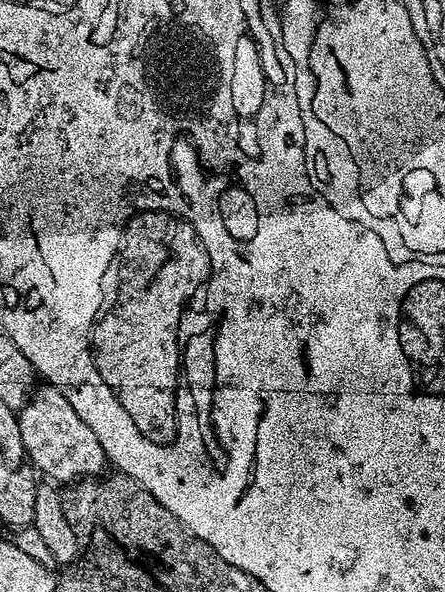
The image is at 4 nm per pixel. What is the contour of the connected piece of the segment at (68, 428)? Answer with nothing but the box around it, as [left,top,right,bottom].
[17,383,108,483]

